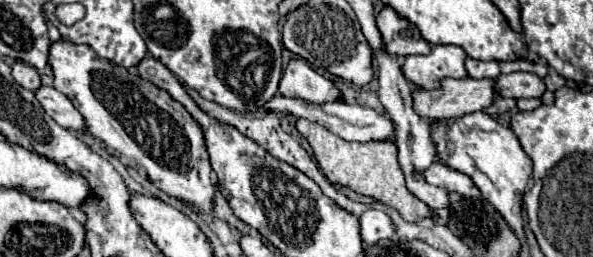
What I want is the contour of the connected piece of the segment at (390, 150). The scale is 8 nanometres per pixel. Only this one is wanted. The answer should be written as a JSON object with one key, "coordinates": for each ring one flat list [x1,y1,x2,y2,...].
{"coordinates":[[297,120,299,134,311,144,315,160,321,168,321,172,337,186,349,186,357,194,371,196,385,206,395,208,403,220,407,222,419,222,427,216,431,216,431,208,417,200,405,186,403,170,397,162,397,146,391,140,369,140,369,142,347,142,341,136,333,134,321,124,309,122,309,120]]}

